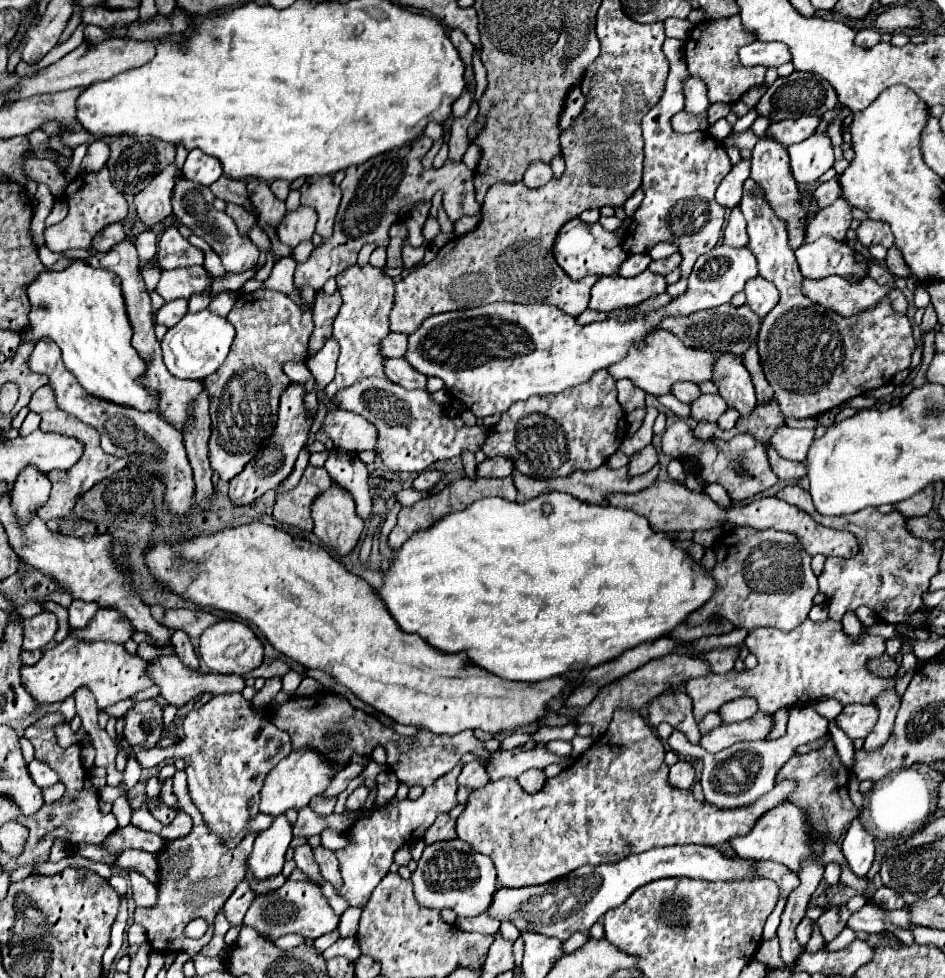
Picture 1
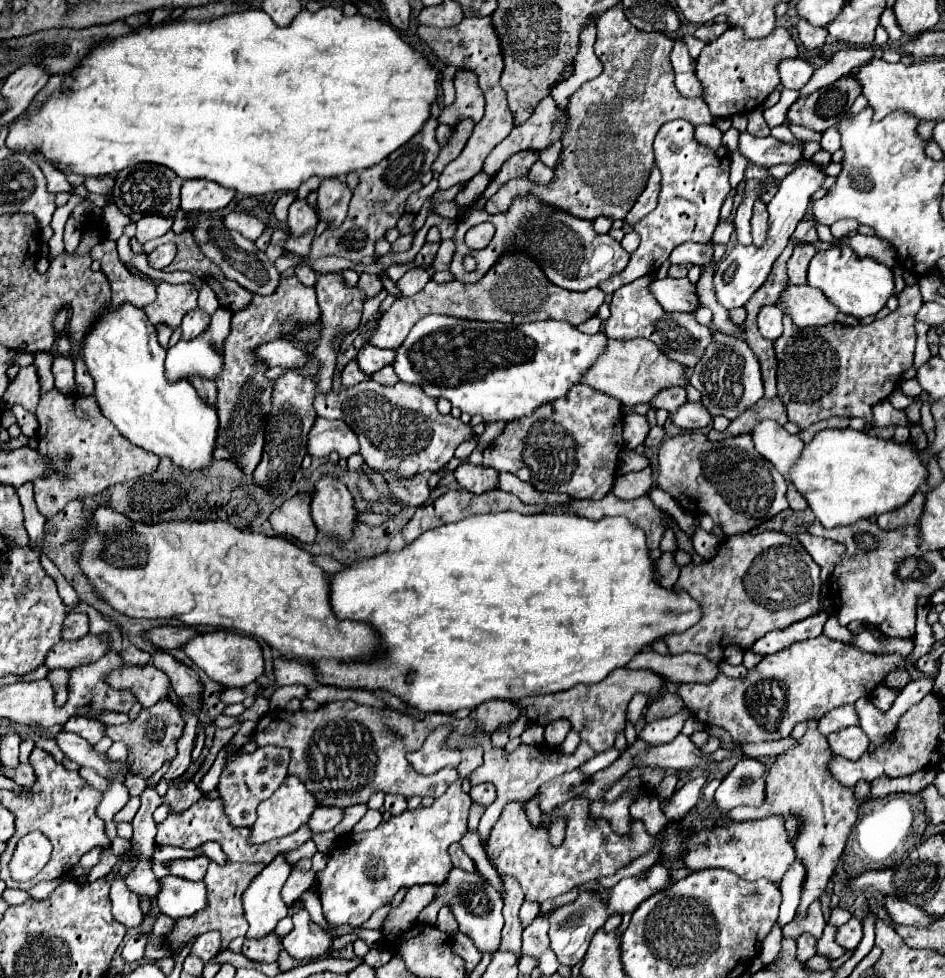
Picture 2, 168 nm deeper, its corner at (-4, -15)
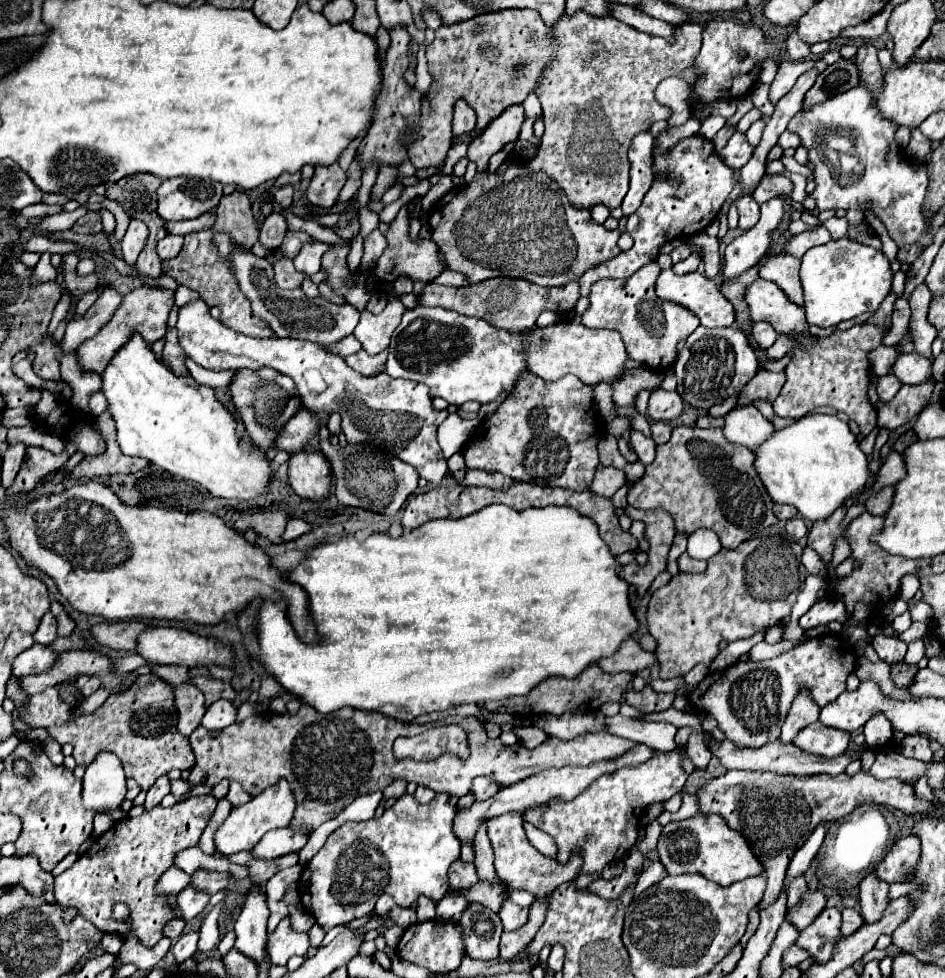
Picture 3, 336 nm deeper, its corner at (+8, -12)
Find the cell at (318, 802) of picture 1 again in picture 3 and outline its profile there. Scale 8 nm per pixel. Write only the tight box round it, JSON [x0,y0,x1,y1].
[56,795,216,945]

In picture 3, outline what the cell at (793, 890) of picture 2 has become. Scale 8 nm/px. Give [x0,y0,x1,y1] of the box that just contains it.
[788,823,826,877]

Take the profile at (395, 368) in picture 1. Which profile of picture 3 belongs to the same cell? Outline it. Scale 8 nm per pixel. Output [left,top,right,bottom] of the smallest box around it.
[346,348,389,377]

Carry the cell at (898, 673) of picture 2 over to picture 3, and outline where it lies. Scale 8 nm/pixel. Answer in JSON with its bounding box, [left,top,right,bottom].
[892,663,918,689]

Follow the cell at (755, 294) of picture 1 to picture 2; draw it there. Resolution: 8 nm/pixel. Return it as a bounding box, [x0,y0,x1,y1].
[758,304,782,340]

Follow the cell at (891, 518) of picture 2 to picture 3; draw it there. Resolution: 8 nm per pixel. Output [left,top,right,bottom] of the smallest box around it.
[864,485,894,515]

